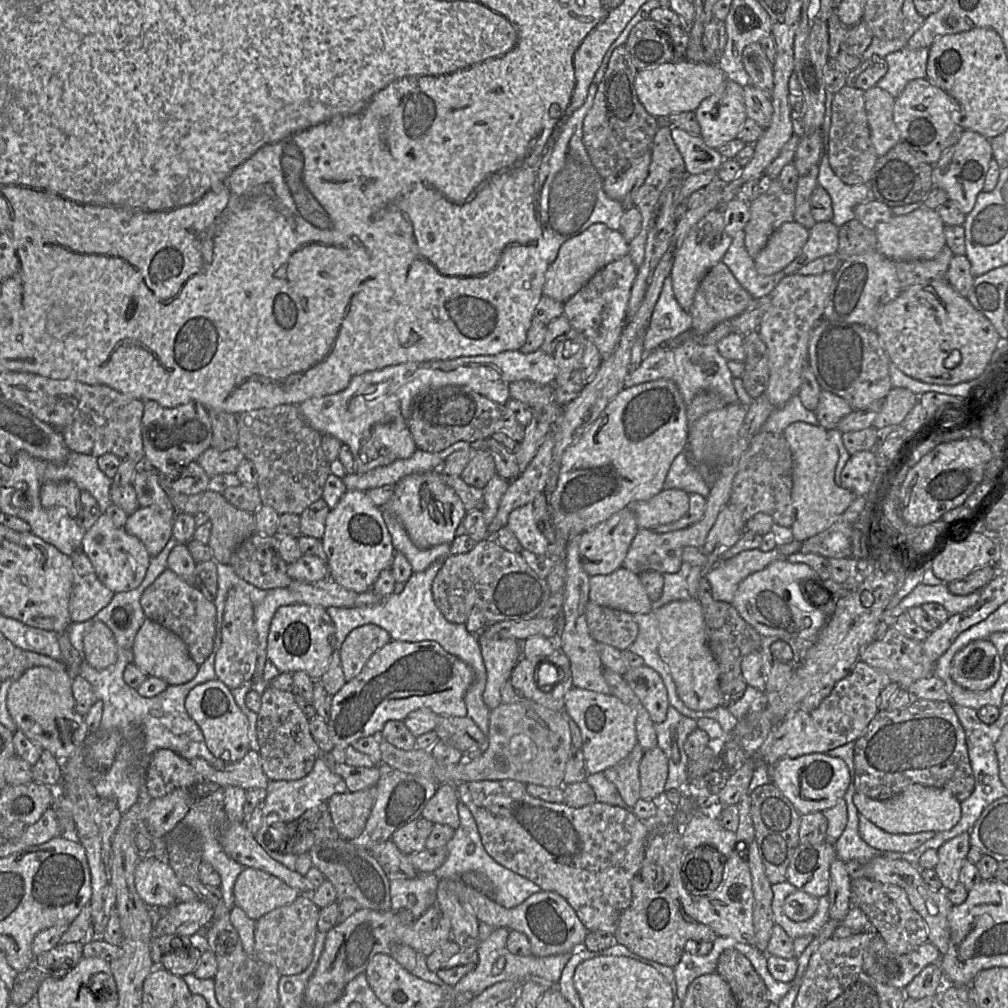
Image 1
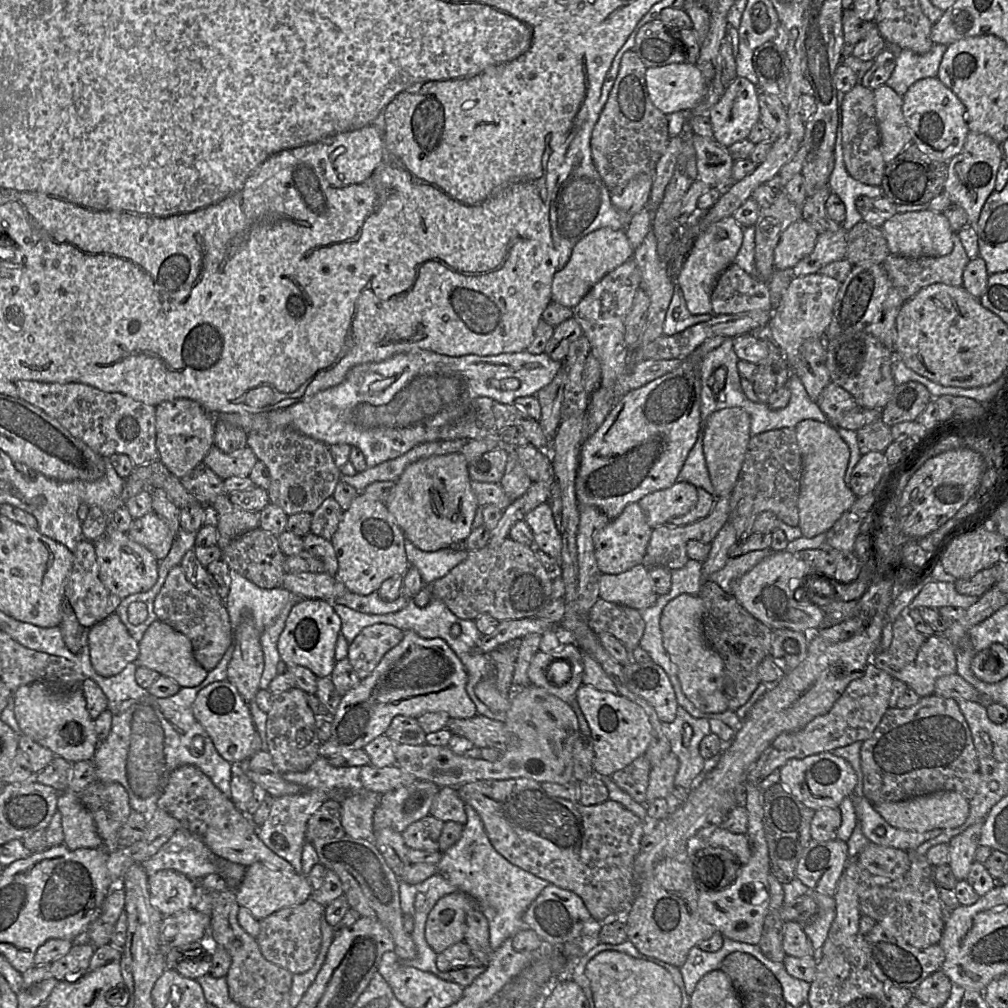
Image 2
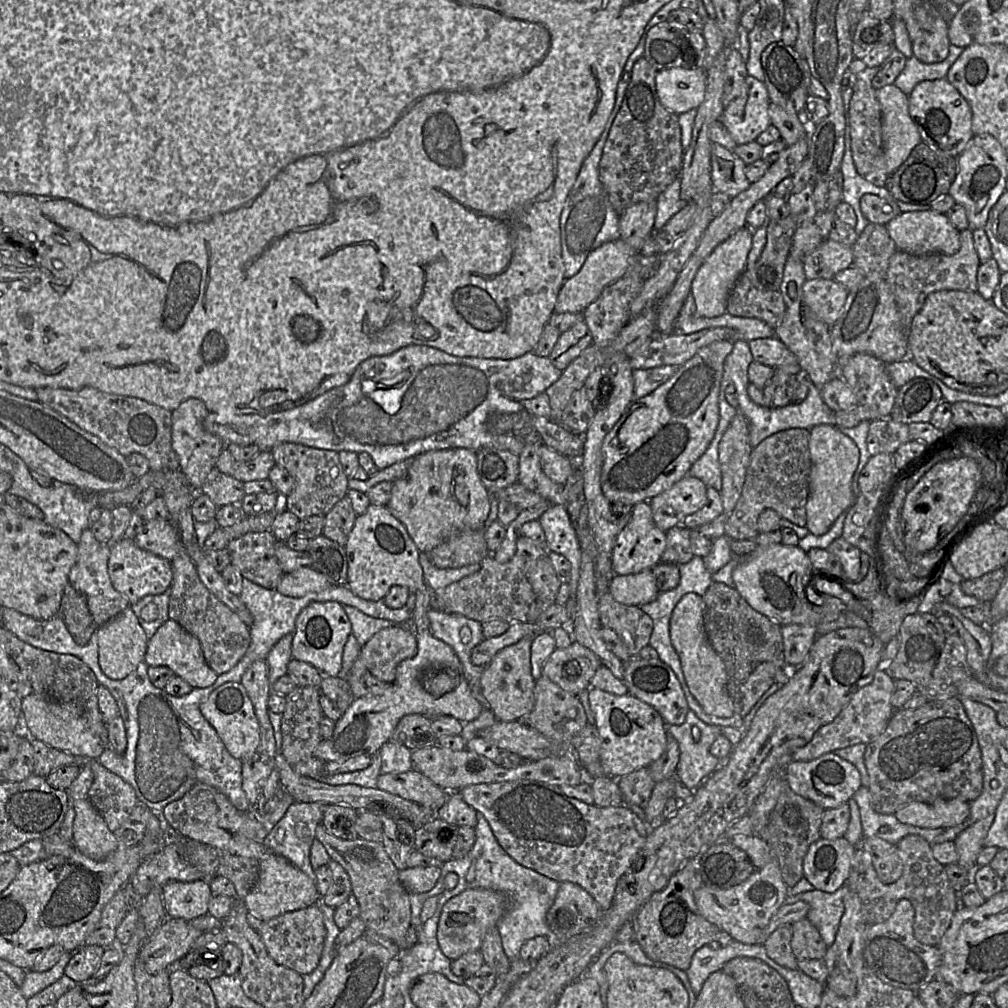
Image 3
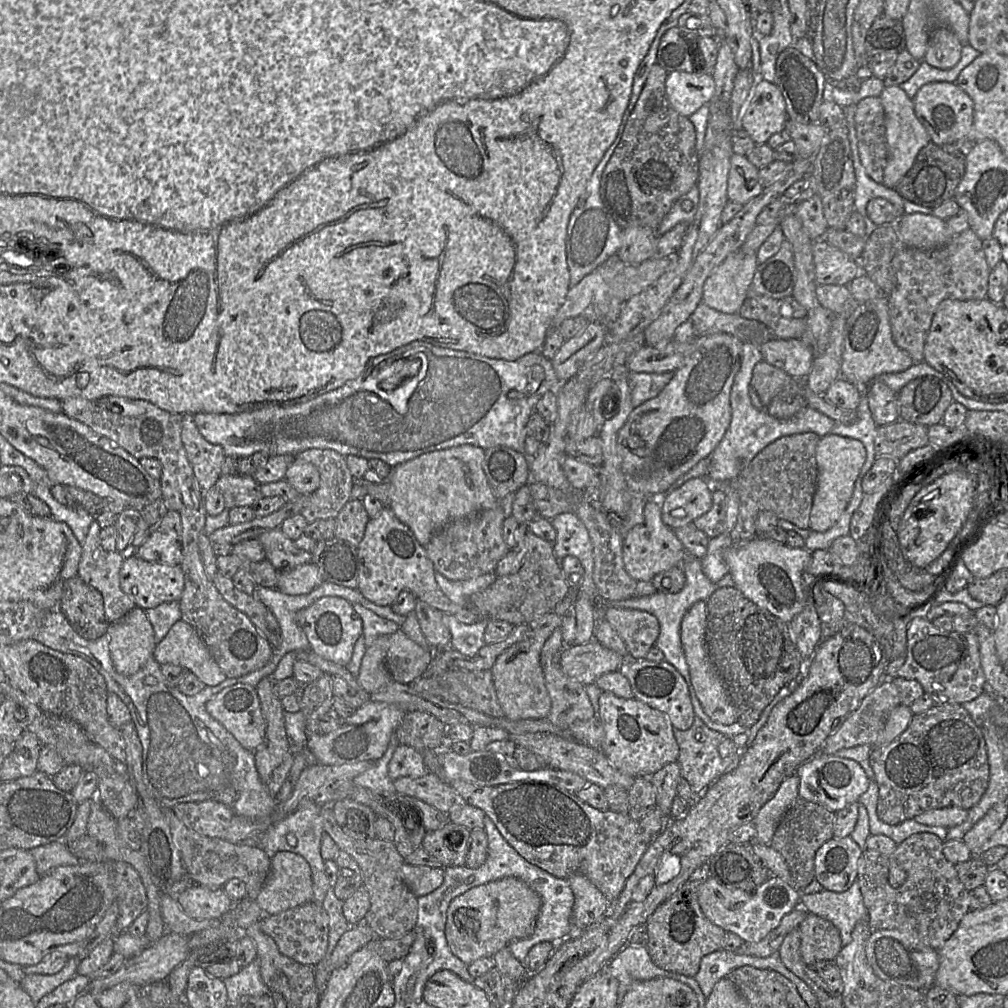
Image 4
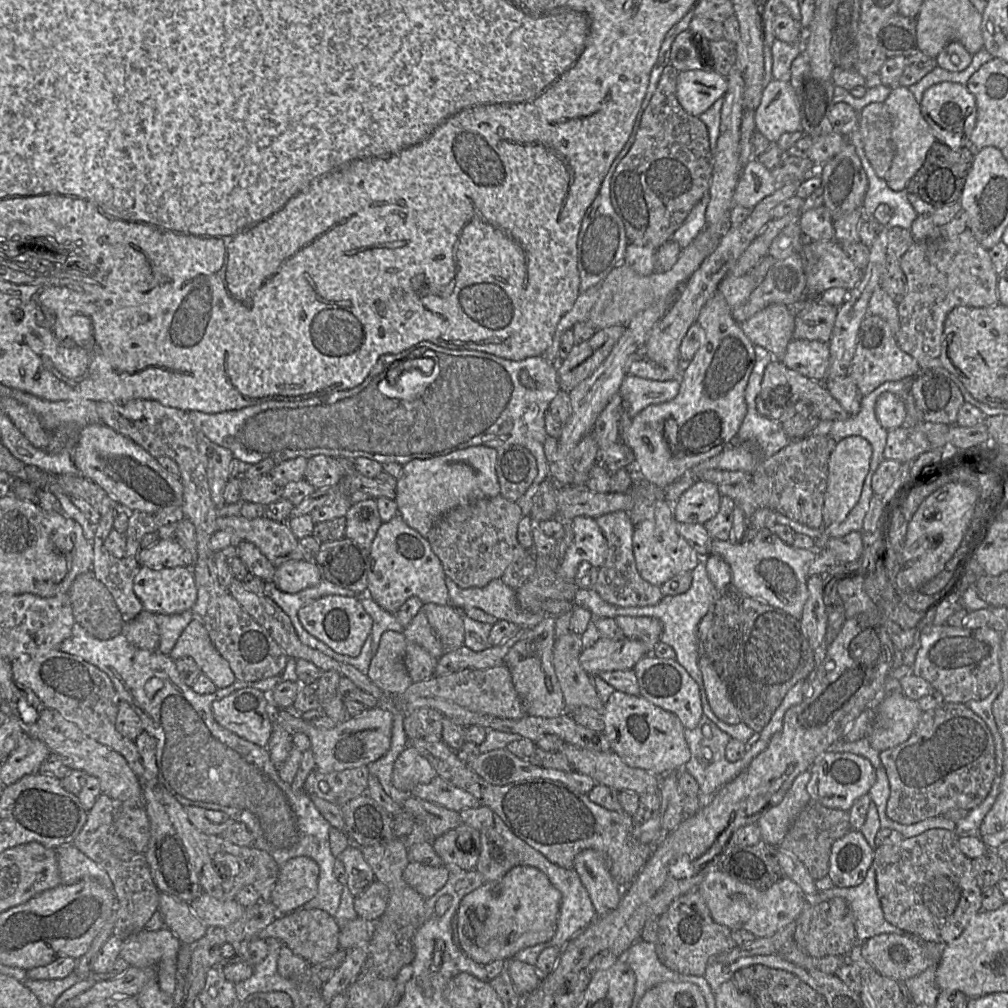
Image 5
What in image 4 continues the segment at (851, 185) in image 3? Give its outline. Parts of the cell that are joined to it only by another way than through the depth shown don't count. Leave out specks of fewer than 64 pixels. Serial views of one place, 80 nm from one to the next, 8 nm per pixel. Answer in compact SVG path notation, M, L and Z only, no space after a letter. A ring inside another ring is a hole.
M855 106L844 107L848 139L850 142L852 159L856 175L856 186L853 191L855 210L861 215L866 225L867 234L871 234L877 225L872 222L867 214L867 204L871 199L883 198L889 201L897 210L897 220L904 212L904 199L895 189L889 189L884 184L873 181L866 173L859 156L858 139L855 125Z

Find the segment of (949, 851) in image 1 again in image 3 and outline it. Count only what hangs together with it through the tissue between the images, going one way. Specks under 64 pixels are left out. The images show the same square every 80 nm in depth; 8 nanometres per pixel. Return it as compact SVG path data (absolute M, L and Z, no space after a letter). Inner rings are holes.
M994 814L989 815L959 834L953 841L958 853L957 864L966 868L977 867L977 857L984 847L984 840L994 821Z

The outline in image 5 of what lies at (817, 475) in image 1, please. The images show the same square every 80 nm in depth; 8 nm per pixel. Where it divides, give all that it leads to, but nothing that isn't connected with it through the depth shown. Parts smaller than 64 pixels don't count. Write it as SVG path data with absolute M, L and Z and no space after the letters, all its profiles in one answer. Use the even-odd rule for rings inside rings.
M848 436L837 442L829 458L827 488L823 505L824 526L843 521L857 504L863 482L869 471L872 452L871 444L860 436Z

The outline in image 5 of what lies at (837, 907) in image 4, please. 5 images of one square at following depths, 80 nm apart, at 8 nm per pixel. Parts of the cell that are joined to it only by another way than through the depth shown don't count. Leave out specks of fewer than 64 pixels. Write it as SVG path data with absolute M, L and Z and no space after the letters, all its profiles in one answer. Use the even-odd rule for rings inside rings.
M873 867L869 869L866 878L858 886L849 888L834 887L825 891L818 892L815 896L807 896L807 898L813 905L817 905L818 903L822 903L833 898L844 899L848 903L854 916L856 939L858 942L863 943L865 940L880 934L906 933L903 930L897 928L896 926L892 925L885 919L881 902L878 896L875 869Z

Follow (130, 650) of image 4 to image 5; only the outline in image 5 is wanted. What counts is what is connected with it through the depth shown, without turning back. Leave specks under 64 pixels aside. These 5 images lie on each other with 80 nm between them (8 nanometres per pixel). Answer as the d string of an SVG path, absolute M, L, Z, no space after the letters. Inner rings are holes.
M143 609L138 615L125 622L121 633L140 649L155 650L159 643L159 629L154 612Z

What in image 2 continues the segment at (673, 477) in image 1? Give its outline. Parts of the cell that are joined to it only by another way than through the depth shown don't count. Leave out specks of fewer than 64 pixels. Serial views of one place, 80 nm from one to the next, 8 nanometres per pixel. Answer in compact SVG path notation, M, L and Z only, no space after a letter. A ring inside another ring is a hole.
M699 435L698 441L694 445L694 447L690 450L690 452L683 464L683 467L677 477L677 482L681 482L681 481L689 482L689 483L695 485L697 488L703 488L710 494L715 495L715 489L713 488L713 485L712 485L712 482L711 482L711 479L709 476L709 472L707 469L700 435Z

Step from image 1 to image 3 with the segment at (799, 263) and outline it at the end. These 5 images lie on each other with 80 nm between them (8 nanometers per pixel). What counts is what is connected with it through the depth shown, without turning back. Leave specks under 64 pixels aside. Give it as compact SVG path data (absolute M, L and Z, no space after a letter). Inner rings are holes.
M822 240L822 243L803 259L807 280L829 279L853 265L852 247L833 240Z

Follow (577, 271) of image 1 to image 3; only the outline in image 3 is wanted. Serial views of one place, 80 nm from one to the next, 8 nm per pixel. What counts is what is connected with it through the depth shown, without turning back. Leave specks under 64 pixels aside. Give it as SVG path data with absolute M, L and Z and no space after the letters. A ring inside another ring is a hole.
M620 238L603 244L589 254L578 273L565 279L557 297L555 313L582 314L599 297L603 289L622 277L638 258L639 255Z

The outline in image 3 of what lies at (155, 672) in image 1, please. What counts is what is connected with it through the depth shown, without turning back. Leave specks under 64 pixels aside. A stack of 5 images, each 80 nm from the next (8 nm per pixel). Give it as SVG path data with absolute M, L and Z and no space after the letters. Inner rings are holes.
M171 619L164 622L148 640L143 663L149 667L166 666L170 668L175 676L180 677L193 688L209 687L218 677L218 674L206 663L198 638Z

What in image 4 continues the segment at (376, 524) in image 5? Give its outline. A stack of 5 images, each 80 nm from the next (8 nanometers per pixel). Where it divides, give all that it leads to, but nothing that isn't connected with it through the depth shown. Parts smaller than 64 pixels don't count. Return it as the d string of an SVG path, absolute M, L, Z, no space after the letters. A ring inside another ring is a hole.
M350 499L335 518L335 538L357 546L370 520L362 501Z

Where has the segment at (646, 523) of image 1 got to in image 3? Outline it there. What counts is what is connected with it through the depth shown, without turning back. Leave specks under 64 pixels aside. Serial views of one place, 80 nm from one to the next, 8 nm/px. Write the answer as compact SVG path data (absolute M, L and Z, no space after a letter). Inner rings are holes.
M687 475L668 490L648 502L658 528L667 531L682 525L686 516L701 509L707 502L707 486L698 478Z

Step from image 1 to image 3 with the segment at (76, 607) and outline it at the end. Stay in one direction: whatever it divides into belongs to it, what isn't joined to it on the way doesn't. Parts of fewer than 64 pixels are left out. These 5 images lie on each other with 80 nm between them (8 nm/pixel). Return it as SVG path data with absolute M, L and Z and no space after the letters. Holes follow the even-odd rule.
M88 527L81 535L78 543L76 563L68 577L68 584L85 595L88 609L98 625L103 625L131 606L129 599L118 592L111 582L108 574L109 556L109 546L99 543Z

